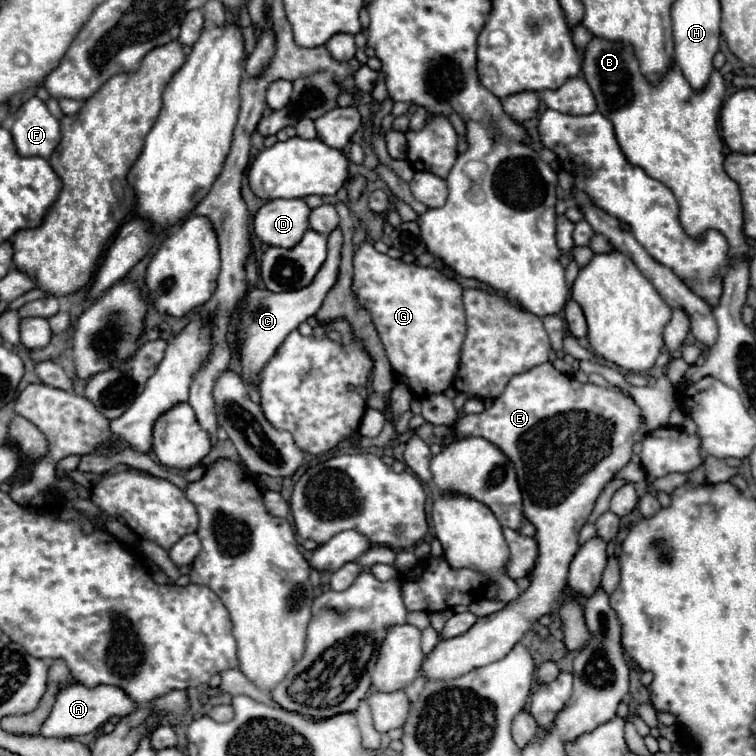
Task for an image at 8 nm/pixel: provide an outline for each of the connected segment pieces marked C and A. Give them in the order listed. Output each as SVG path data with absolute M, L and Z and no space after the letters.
M334 228L328 236L328 260L324 262L324 268L316 274L316 280L308 288L300 288L300 292L268 292L260 288L252 288L240 308L234 314L234 326L242 334L242 372L250 384L258 384L260 370L268 364L268 360L274 356L280 342L298 328L298 324L306 322L306 318L314 316L326 296L326 292L336 284L336 272L340 268L340 252L342 252L344 236L340 228Z
M70 684L68 688L62 688L62 692L56 696L56 702L52 706L52 712L48 714L48 720L44 720L40 734L42 736L54 736L54 738L74 738L80 734L88 734L100 724L108 722L110 718L118 716L124 718L136 708L136 704L116 686L96 686L86 688L82 684Z

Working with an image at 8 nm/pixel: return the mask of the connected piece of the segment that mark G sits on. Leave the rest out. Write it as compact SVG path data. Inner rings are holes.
M364 242L354 254L352 288L360 304L372 314L392 370L408 378L412 394L424 398L444 392L456 376L458 352L466 334L462 286L434 266L406 264L388 254L380 254L372 244ZM452 306L458 306L460 320L454 320Z

